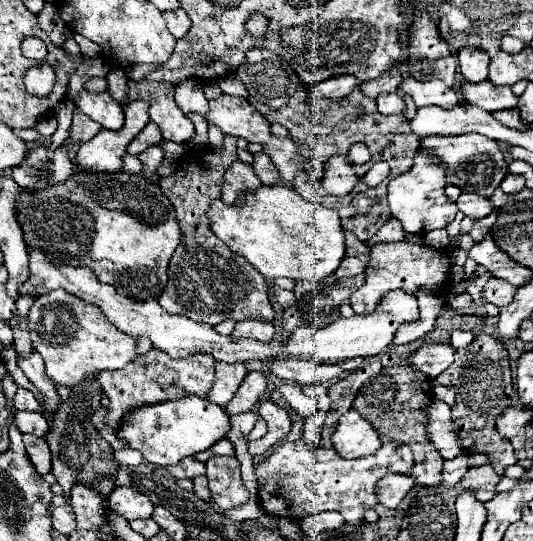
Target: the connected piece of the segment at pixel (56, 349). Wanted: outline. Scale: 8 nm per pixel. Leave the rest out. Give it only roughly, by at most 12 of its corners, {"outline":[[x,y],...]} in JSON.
{"outline":[[62,289],[34,301],[48,377],[74,387],[122,369],[134,337]]}

